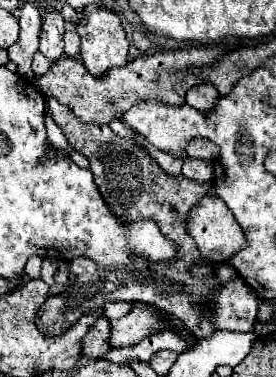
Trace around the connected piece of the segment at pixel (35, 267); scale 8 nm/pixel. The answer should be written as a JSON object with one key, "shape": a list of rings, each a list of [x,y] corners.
{"shape":[[[40,257],[30,259],[30,261],[26,263],[26,267],[24,267],[28,279],[40,279],[40,269],[42,269],[42,259],[40,259]]]}

